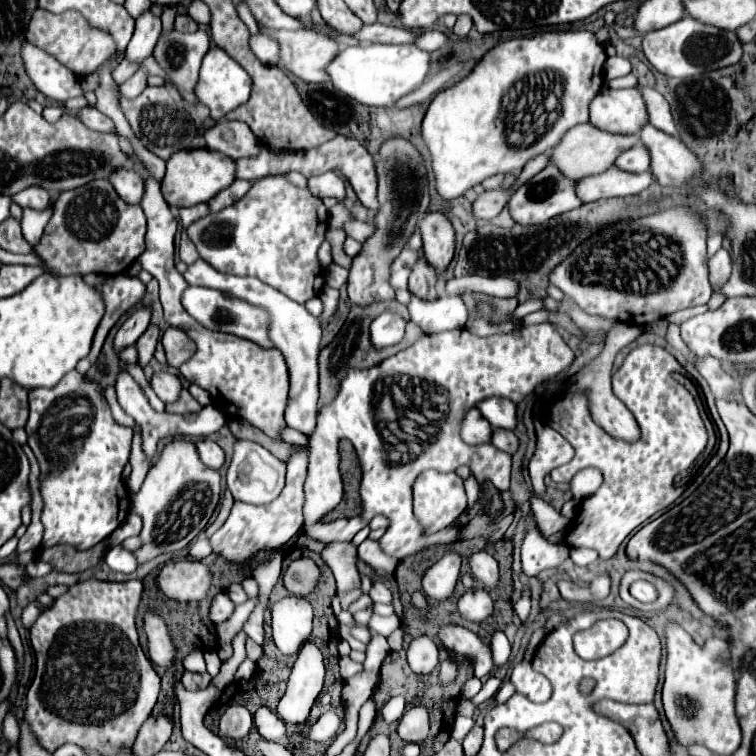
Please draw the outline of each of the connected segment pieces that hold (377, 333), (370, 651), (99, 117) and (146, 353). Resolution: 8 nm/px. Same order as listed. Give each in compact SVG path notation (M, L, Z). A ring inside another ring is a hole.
M383 312L371 322L369 338L375 348L387 348L401 342L405 334L405 320L393 312Z
M375 636L369 646L367 646L367 658L363 662L363 668L367 672L379 672L379 666L383 662L383 658L389 654L389 644L387 638L383 636Z
M81 108L77 112L77 118L91 130L97 130L97 132L113 132L115 124L111 124L111 118L107 118L105 114L101 114L97 108Z
M149 324L147 332L143 332L141 338L137 340L139 364L141 364L141 366L145 366L145 364L153 358L153 352L155 352L157 340L159 340L159 326L157 326L157 324Z

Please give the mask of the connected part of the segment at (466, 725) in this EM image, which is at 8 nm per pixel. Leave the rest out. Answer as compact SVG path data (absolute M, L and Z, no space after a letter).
M457 716L455 718L455 726L453 726L453 738L455 740L459 740L459 742L463 742L463 738L465 738L465 734L473 728L473 718L467 718L467 716Z

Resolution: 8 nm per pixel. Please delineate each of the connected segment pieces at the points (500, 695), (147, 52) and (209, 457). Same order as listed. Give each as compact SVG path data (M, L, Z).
M510 681L504 682L498 692L495 695L495 701L497 704L505 703L516 692L515 687Z
M147 10L143 16L137 18L133 38L127 46L127 60L133 60L133 62L141 64L143 58L151 56L159 34L161 34L161 18Z
M201 440L201 442L197 442L197 450L199 450L199 456L201 456L201 460L207 464L207 466L211 466L211 468L215 468L215 470L219 470L221 466L223 466L223 462L225 462L225 452L219 448L219 444L215 444L213 440Z

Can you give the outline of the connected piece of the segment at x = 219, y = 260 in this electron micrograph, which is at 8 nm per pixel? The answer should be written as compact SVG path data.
M267 176L255 180L249 192L233 206L187 226L187 236L197 246L199 256L217 272L257 276L297 304L305 304L325 286L317 250L325 240L326 221L327 208L307 188L301 190L283 176Z

